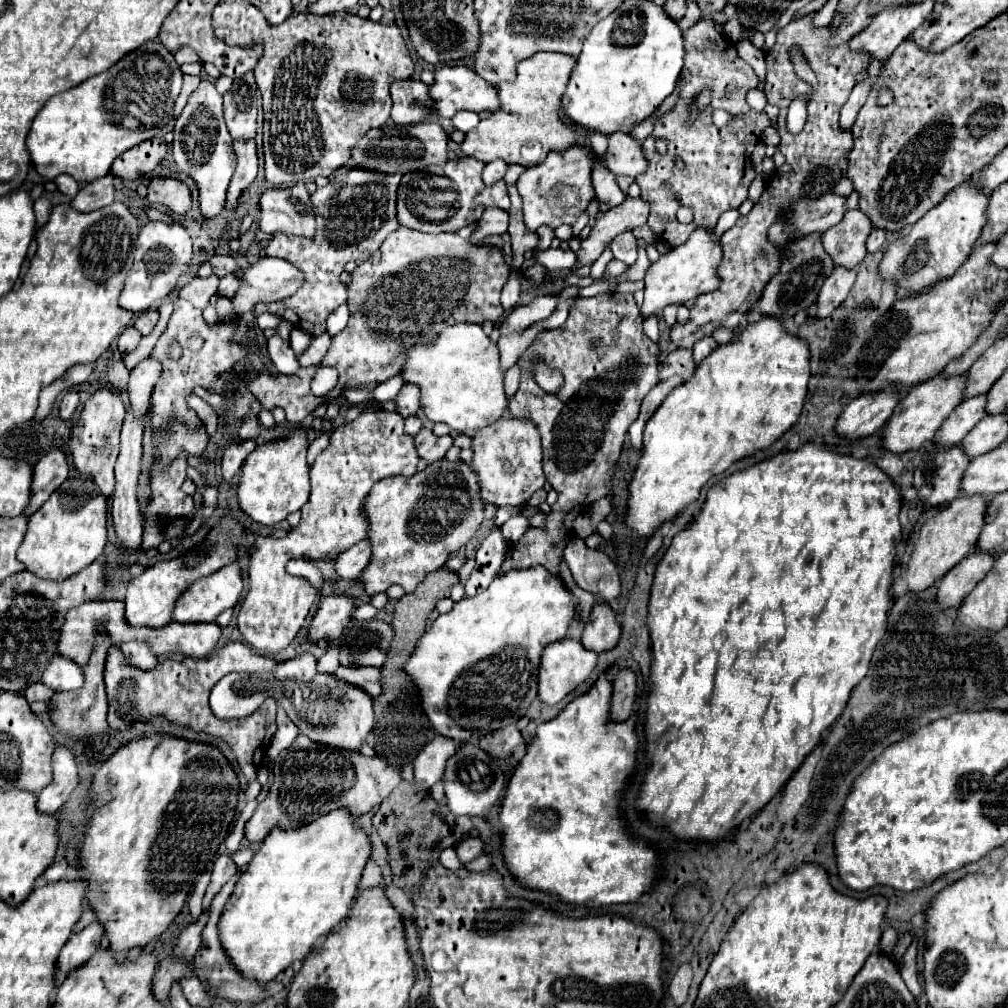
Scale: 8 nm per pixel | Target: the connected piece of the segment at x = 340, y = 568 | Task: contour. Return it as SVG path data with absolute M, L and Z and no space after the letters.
M361 540L335 558L335 570L343 580L355 580L363 572L363 566L367 566L367 558L371 558L371 548Z

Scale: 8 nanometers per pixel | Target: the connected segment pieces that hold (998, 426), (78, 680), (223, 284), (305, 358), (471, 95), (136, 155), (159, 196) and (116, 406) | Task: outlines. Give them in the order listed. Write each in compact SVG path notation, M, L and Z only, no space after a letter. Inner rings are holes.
M995 414L985 416L961 442L963 452L969 458L977 458L999 448L1007 440L1007 416Z
M55 656L47 666L47 670L43 672L41 682L53 692L65 692L79 688L83 684L83 674L81 668L75 666L75 662L69 662L69 658Z
M227 274L225 278L221 278L221 282L217 286L217 294L225 296L225 298L233 298L237 286L239 286L239 278L235 278L235 274Z
M327 332L319 334L319 336L311 336L307 350L297 356L299 366L319 366L327 348L329 348L329 344L331 344L331 336Z
M439 66L435 70L435 82L429 86L429 98L433 100L435 114L441 118L453 118L459 110L495 112L495 106L499 104L495 88L483 78L479 78L475 70L465 68L465 66Z
M151 138L147 142L141 142L139 146L127 150L125 154L121 154L113 166L111 166L111 174L121 178L121 180L137 180L145 174L149 174L151 170L155 170L161 160L167 154L167 144L163 138Z
M151 178L147 200L151 204L161 204L173 216L181 216L191 208L191 194L187 184L173 178Z
M111 384L101 386L97 392L91 394L91 398L85 402L85 408L75 422L71 436L67 440L67 450L73 458L73 466L79 474L91 476L97 486L101 488L103 496L111 496L111 482L115 480L113 476L113 466L119 454L119 434L121 434L121 422L123 422L123 402L119 394L113 390Z

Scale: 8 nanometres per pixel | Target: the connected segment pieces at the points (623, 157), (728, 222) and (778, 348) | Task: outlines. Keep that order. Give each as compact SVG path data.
M613 134L609 138L607 152L601 154L601 160L617 176L623 174L637 178L647 168L641 144L629 134Z
M723 214L723 218L719 218L719 222L717 222L715 230L713 230L713 240L719 240L721 234L735 224L737 218L739 218L739 214Z
M761 318L749 324L739 340L721 344L695 370L695 374L677 386L657 412L649 418L643 434L643 450L629 482L629 500L625 524L637 538L651 538L657 528L673 522L687 504L699 498L699 490L715 474L723 474L733 462L769 448L799 418L809 382L809 348L797 336L785 332L779 318Z

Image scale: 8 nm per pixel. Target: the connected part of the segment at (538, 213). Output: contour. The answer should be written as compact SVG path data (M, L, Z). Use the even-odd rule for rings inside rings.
M571 146L561 152L551 152L547 158L525 170L517 180L517 190L523 200L523 222L527 230L535 232L539 226L547 224L549 228L559 228L561 224L573 224L581 212L585 212L587 204L595 198L595 190L591 186L591 168L593 158L589 150Z

